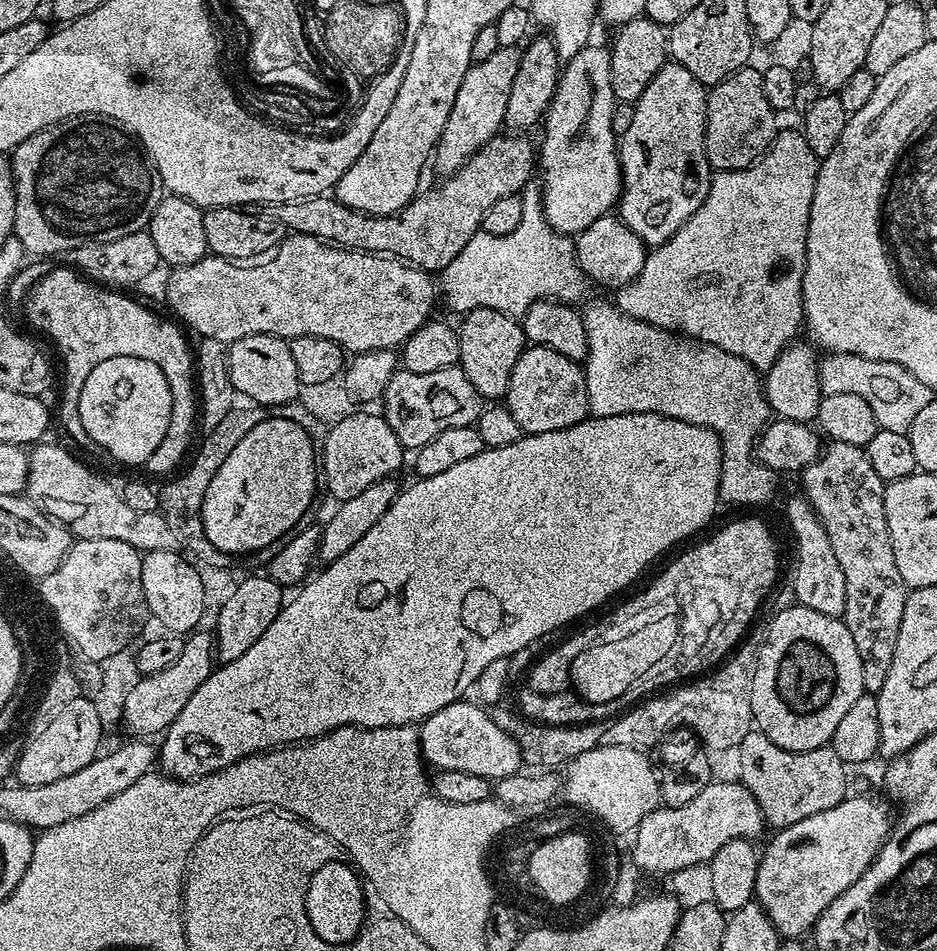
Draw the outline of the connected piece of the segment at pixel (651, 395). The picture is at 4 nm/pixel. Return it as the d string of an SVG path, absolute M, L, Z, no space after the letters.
M596 300L593 304L585 303L582 308L584 325L586 326L586 346L588 347L588 356L582 361L584 377L586 378L586 394L588 395L588 411L592 416L613 416L614 414L630 414L631 412L653 412L662 414L670 418L678 418L682 422L691 424L704 424L710 430L714 430L720 439L720 449L722 450L722 474L720 475L720 500L726 502L729 500L732 504L764 504L776 492L777 473L772 469L761 464L756 458L756 442L760 439L761 432L765 426L770 423L770 409L768 400L764 397L762 387L762 376L757 369L750 366L742 358L730 354L713 344L707 344L701 340L693 340L690 336L681 336L675 332L667 332L664 328L659 328L653 324L642 322L633 316L625 316L615 303L604 300Z

